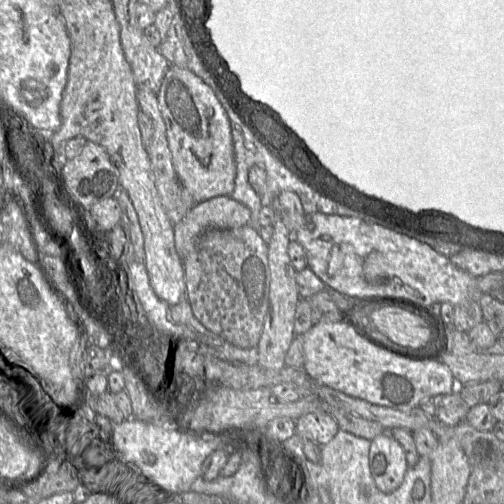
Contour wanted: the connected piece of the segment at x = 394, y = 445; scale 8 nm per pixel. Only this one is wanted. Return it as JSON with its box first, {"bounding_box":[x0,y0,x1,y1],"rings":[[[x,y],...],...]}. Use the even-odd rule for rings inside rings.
{"bounding_box":[369,433,408,493],"rings":[[[389,433],[371,440],[369,468],[377,488],[391,493],[403,482],[408,463],[402,446]]]}

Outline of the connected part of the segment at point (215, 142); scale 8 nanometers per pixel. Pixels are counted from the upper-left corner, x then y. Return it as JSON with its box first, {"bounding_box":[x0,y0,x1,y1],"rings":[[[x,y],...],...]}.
{"bounding_box":[157,65,236,203],"rings":[[[170,65],[157,100],[166,125],[173,167],[195,203],[218,196],[230,197],[236,176],[231,127],[213,90],[190,70]]]}

